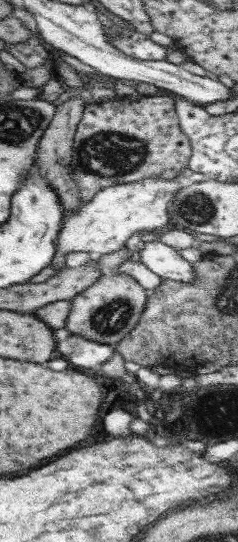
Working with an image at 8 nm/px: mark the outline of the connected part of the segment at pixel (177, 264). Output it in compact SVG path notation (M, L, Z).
M148 239L140 245L140 262L147 264L149 270L163 279L191 284L197 281L195 263L191 264L169 244L162 241L154 242Z

